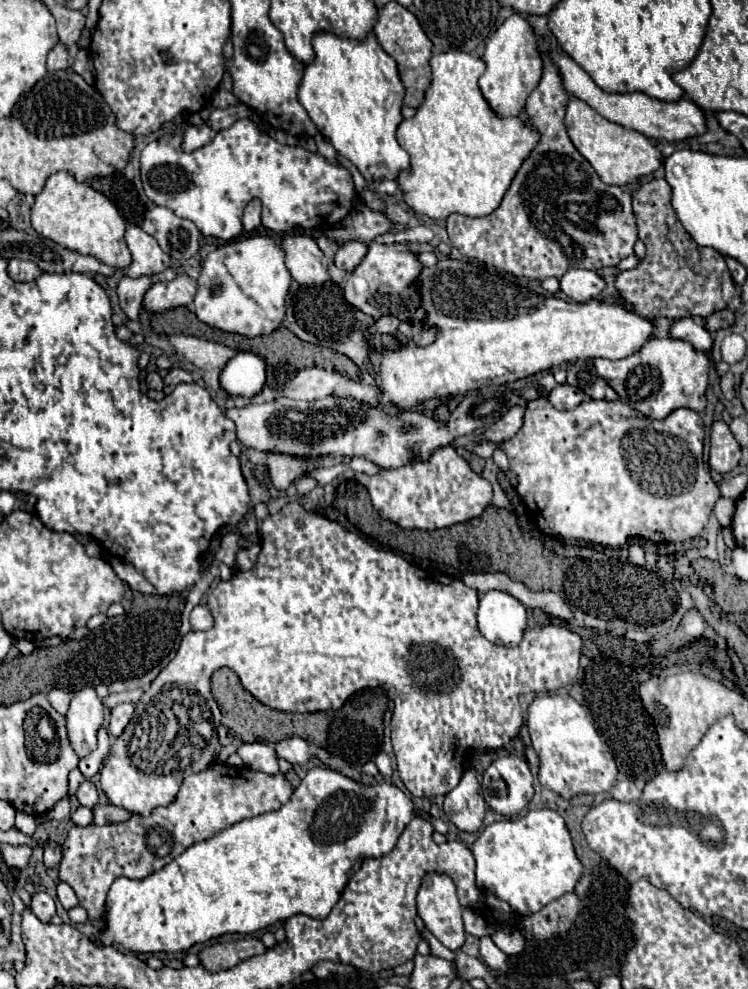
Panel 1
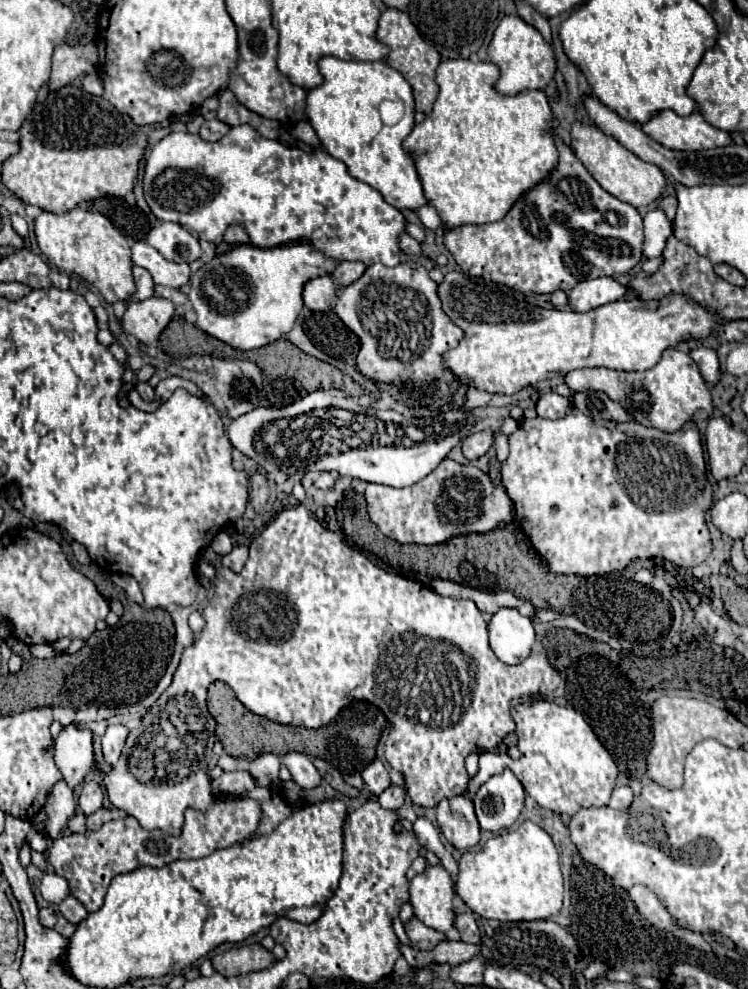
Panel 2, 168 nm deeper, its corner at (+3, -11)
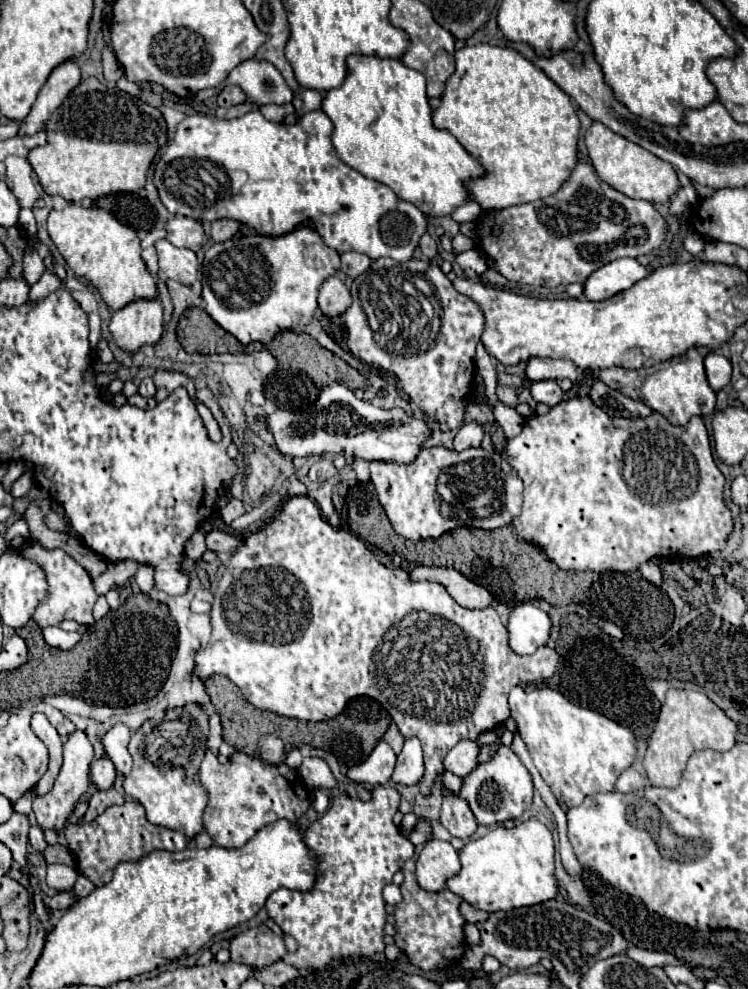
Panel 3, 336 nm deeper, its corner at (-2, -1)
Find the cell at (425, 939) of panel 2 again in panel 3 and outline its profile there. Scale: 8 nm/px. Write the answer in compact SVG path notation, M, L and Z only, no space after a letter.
M409 859L403 865L405 883L401 885L403 901L395 907L395 921L397 921L397 935L395 941L407 955L407 959L417 965L423 971L445 967L451 959L457 961L465 951L465 937L463 937L463 925L465 919L459 911L461 897L451 895L433 895L423 891L415 881L415 861Z

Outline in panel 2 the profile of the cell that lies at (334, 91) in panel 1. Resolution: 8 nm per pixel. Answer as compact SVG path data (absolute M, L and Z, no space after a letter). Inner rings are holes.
M322 57L320 71L324 83L308 91L306 117L312 123L322 147L348 167L348 173L374 187L382 197L402 209L418 211L426 205L426 195L416 171L414 159L402 147L404 139L414 129L414 93L410 83L384 61L342 61L336 57ZM382 101L400 101L404 105L402 117L394 125L386 125L380 117Z

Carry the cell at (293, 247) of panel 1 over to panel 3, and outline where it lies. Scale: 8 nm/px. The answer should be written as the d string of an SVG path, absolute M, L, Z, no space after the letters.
M337 275L329 277L319 289L319 309L325 315L335 317L341 315L349 305L351 305L351 295L343 279Z

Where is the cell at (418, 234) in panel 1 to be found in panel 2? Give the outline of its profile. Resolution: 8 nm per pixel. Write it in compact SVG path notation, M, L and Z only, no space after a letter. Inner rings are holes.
M292 243L272 249L238 245L228 253L216 255L190 277L190 301L198 315L196 327L240 351L258 349L284 339L304 307L304 285L314 277L330 275L334 269L336 263L310 243ZM242 299L248 299L244 307Z

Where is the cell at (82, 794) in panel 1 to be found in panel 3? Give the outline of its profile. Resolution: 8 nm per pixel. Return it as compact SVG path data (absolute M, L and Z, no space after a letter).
M103 757L103 759L95 759L91 763L91 783L95 785L95 789L99 791L107 791L113 787L115 781L115 767L113 761Z

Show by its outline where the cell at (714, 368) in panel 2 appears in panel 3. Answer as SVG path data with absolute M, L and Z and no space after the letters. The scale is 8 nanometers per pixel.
M709 353L705 357L705 369L707 369L707 379L713 391L723 389L731 379L731 363L727 357L719 353Z

